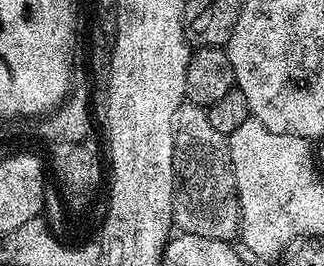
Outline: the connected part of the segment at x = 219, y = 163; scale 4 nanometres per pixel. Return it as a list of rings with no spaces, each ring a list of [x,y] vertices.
[[[183,104],[177,113],[177,157],[175,159],[177,167],[177,177],[179,179],[177,184],[177,196],[173,200],[173,218],[175,226],[178,231],[194,234],[195,236],[207,236],[211,240],[223,240],[227,243],[234,241],[233,237],[238,237],[241,230],[241,199],[237,193],[237,171],[234,167],[231,156],[229,155],[229,140],[228,137],[219,132],[215,132],[215,128],[211,125],[209,119],[209,111],[204,106],[194,106],[192,104]]]

